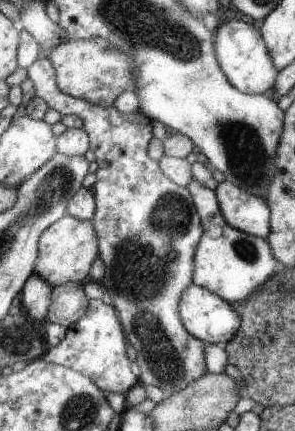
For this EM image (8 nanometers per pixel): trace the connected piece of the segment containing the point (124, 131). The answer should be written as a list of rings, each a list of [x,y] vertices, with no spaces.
[[[39,58],[31,68],[28,69],[28,78],[35,82],[36,96],[43,99],[46,102],[49,109],[54,109],[58,113],[65,117],[73,114],[84,122],[84,130],[90,137],[90,150],[94,152],[96,156],[96,162],[98,164],[96,177],[98,178],[94,185],[94,194],[97,202],[97,213],[93,216],[93,222],[97,226],[97,232],[99,232],[99,246],[101,246],[100,258],[103,258],[105,265],[107,266],[107,272],[105,272],[105,278],[101,283],[106,291],[113,298],[113,306],[118,311],[119,318],[122,321],[124,332],[126,333],[128,343],[132,344],[137,352],[137,363],[140,368],[140,384],[153,385],[165,390],[167,395],[173,394],[173,392],[179,392],[184,390],[193,382],[198,380],[201,376],[208,374],[207,364],[205,364],[205,350],[203,350],[204,342],[199,338],[193,336],[186,325],[183,324],[182,316],[179,314],[179,302],[181,302],[181,296],[183,292],[194,284],[193,276],[195,269],[195,252],[199,247],[199,242],[203,239],[205,232],[203,227],[203,218],[199,215],[197,206],[194,202],[193,194],[188,187],[178,186],[167,174],[163,173],[161,162],[159,160],[153,160],[151,154],[149,154],[149,145],[153,141],[153,120],[142,113],[139,109],[135,110],[131,114],[123,114],[115,108],[115,106],[99,106],[99,104],[93,104],[89,100],[82,100],[63,93],[58,86],[57,72],[53,62],[49,59]]]

